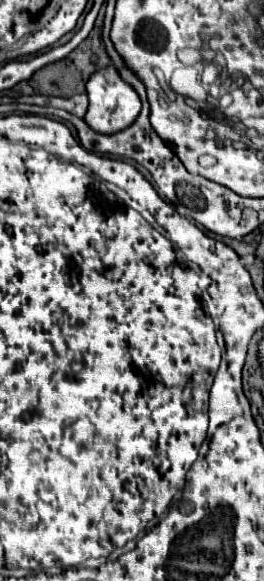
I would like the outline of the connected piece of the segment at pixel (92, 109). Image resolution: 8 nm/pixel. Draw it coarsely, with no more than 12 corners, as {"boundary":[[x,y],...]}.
{"boundary":[[113,65],[91,75],[93,131],[127,129],[141,109],[139,95]]}

